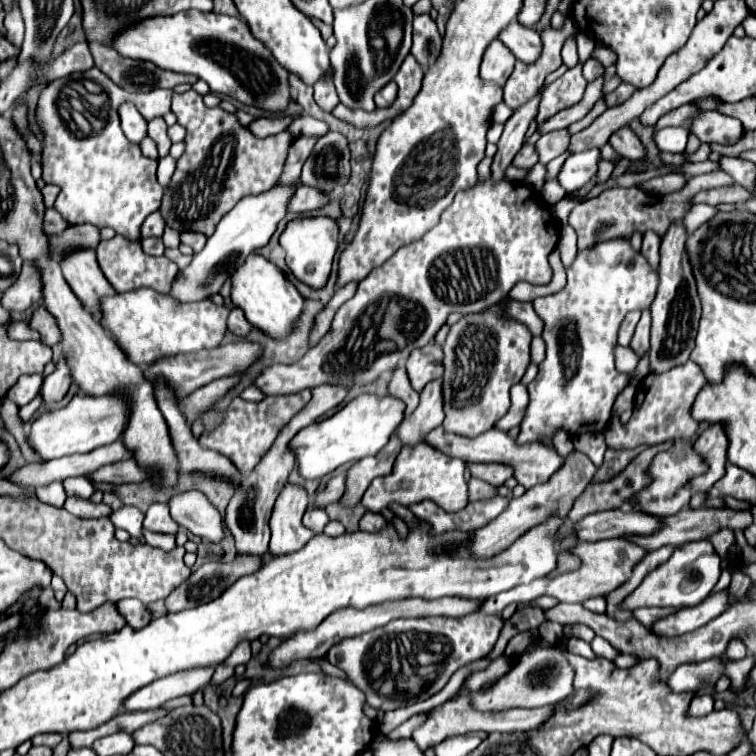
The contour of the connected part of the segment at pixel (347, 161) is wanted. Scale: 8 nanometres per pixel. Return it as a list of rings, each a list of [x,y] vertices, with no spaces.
[[[343,134],[321,136],[311,156],[307,158],[301,174],[301,184],[319,188],[329,194],[335,190],[337,182],[347,184],[351,178],[351,152],[349,142]]]

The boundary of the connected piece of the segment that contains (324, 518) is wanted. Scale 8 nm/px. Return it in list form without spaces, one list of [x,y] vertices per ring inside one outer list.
[[[311,500],[311,502],[309,502],[309,506],[307,506],[307,512],[305,512],[305,516],[303,516],[303,524],[305,524],[307,528],[315,530],[317,534],[321,534],[327,522],[329,522],[327,512],[325,512],[323,508],[317,508],[317,506],[315,506],[315,502]]]

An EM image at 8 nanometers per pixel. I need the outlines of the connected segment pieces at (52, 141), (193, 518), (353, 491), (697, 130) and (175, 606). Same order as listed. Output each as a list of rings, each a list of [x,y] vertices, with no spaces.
[[[99,68],[49,82],[37,108],[37,120],[45,134],[41,158],[43,180],[61,188],[55,210],[69,224],[91,222],[99,228],[109,226],[127,238],[139,238],[139,226],[159,208],[163,188],[155,178],[157,160],[145,158],[139,146],[129,142],[119,128],[117,108],[125,100],[131,100],[141,108],[155,106],[155,112],[167,114],[171,110],[169,90],[129,94],[115,86]]]
[[[191,490],[175,496],[169,502],[171,518],[187,528],[191,534],[219,544],[225,538],[225,526],[221,512],[205,498],[205,494]]]
[[[393,434],[391,440],[387,442],[387,446],[383,450],[379,450],[379,454],[367,456],[367,458],[355,462],[349,468],[349,472],[347,472],[347,492],[343,496],[345,506],[355,506],[363,498],[363,494],[369,488],[369,484],[373,482],[373,478],[391,474],[393,462],[395,462],[401,446],[403,446],[403,442]]]
[[[697,112],[691,120],[691,134],[701,142],[715,144],[735,144],[743,136],[743,126],[737,118],[725,116],[721,112]]]
[[[271,554],[263,558],[235,558],[231,564],[221,562],[203,564],[199,570],[191,572],[191,576],[183,582],[183,586],[175,588],[171,596],[165,598],[165,608],[169,612],[181,612],[211,602],[213,598],[223,594],[223,590],[231,586],[231,582],[235,582],[245,574],[255,572],[265,558],[271,558]]]

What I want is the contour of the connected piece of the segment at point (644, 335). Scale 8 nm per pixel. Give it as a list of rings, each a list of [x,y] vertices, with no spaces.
[[[643,310],[641,320],[639,320],[637,328],[635,328],[635,336],[633,336],[631,348],[637,350],[643,356],[649,350],[649,338],[651,338],[651,312]]]

